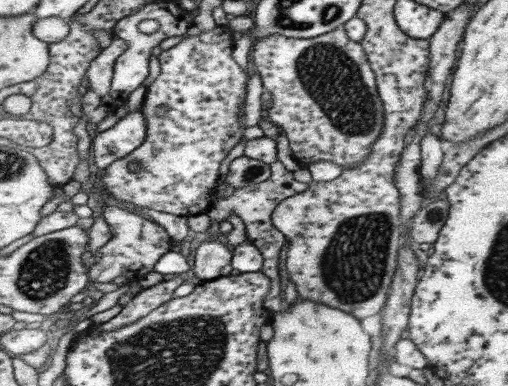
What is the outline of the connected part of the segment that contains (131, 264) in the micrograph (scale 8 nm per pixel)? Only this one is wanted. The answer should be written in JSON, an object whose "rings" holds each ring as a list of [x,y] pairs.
{"rings":[[[111,203],[101,214],[108,222],[113,239],[96,253],[96,262],[90,267],[91,282],[107,284],[119,276],[125,276],[128,281],[137,281],[155,271],[157,262],[171,250],[173,238],[168,230],[152,219],[137,214],[131,207]]]}

